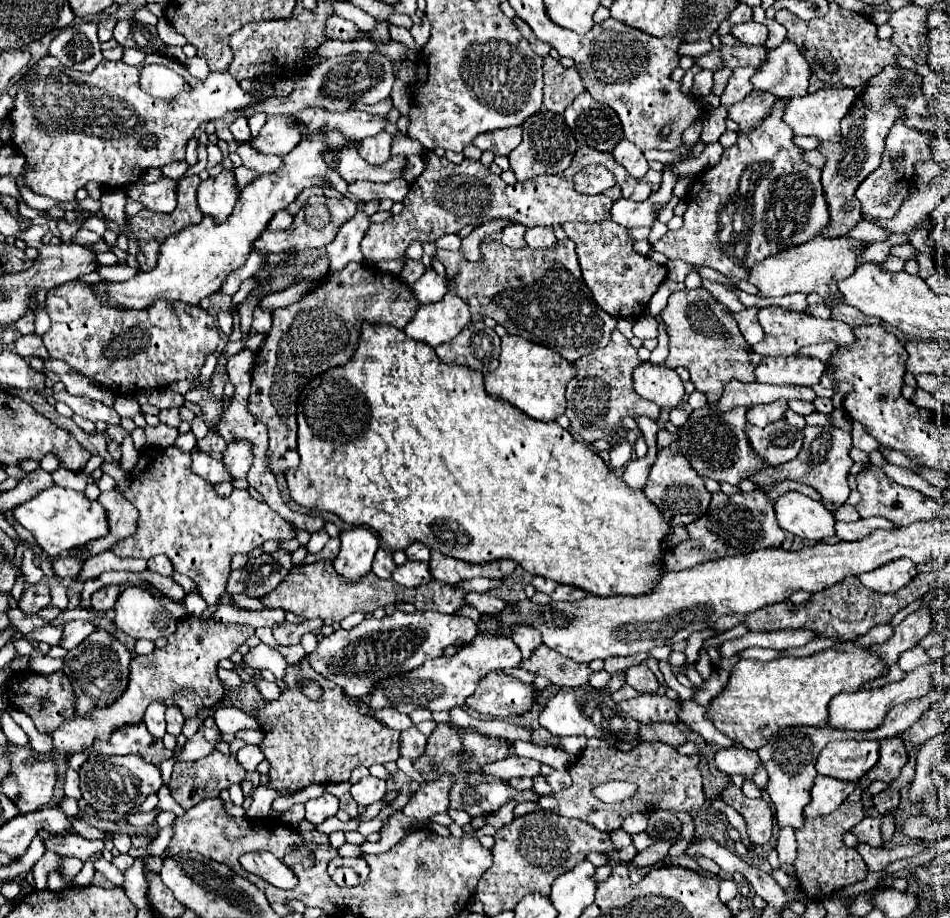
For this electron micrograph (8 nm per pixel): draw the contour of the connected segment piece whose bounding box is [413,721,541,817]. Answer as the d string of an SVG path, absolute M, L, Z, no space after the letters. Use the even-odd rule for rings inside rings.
M441 723L435 727L431 737L427 739L425 753L413 761L413 767L421 775L423 781L437 781L439 777L451 777L455 783L449 789L451 809L463 809L471 817L483 817L499 811L509 801L539 801L539 793L535 791L517 791L507 781L489 779L483 773L483 767L495 761L505 759L507 753L507 739L505 737L489 737L479 733L473 727L459 727L455 723Z

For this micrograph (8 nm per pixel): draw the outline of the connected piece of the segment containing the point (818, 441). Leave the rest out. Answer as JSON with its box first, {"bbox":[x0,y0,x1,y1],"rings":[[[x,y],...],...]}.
{"bbox":[751,427,853,503],"rings":[[[805,427],[805,441],[803,441],[803,447],[797,455],[797,459],[789,461],[789,463],[783,463],[775,469],[769,469],[767,473],[759,473],[755,475],[751,481],[753,483],[777,483],[777,481],[783,481],[783,479],[795,479],[795,481],[801,481],[801,483],[807,483],[811,485],[813,489],[817,489],[821,493],[823,499],[827,501],[833,501],[833,503],[845,503],[845,499],[849,497],[851,489],[847,485],[847,475],[849,475],[849,469],[853,465],[853,459],[849,457],[849,449],[851,449],[851,433],[847,431],[841,431],[841,429],[835,429],[835,427]]]}

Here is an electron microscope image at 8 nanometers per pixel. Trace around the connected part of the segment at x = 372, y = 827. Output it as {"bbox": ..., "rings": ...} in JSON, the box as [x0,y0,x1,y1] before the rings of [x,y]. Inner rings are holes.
{"bbox":[359,813,385,835],"rings":[[[379,813],[373,821],[367,821],[367,823],[361,823],[361,827],[359,827],[359,833],[363,833],[363,835],[369,835],[369,833],[375,833],[375,831],[379,831],[381,829],[381,823],[383,823],[383,819],[385,819],[385,813]]]}

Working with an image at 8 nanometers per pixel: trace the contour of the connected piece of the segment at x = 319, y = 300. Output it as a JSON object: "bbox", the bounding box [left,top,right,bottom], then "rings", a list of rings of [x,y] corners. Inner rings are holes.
{"bbox":[249,263,419,475],"rings":[[[349,263],[339,271],[329,271],[313,291],[301,297],[301,301],[275,309],[271,331],[255,355],[249,395],[249,411],[269,429],[269,463],[275,475],[299,463],[295,423],[297,395],[309,383],[309,377],[349,361],[363,319],[403,329],[413,319],[417,307],[419,301],[415,293],[399,277],[363,263]]]}

